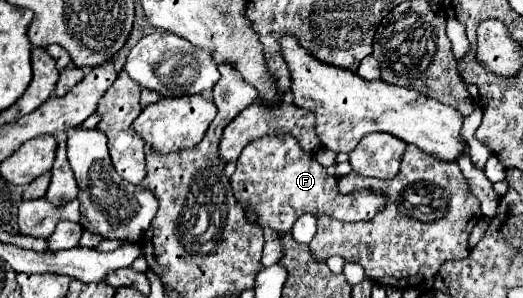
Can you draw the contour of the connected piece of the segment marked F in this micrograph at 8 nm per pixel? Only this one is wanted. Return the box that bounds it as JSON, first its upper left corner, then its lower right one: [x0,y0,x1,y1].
[230,134,386,234]

